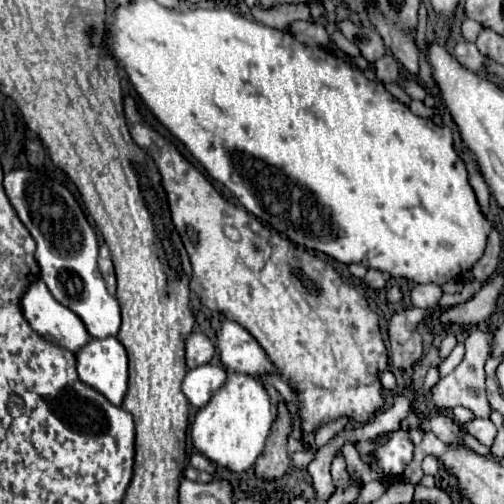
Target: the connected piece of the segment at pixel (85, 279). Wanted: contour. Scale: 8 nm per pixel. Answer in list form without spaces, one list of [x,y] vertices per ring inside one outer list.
[[[16,169],[4,175],[4,189],[20,221],[38,245],[36,261],[40,265],[40,277],[48,285],[54,299],[72,309],[84,321],[92,337],[116,337],[120,329],[120,305],[118,299],[108,293],[100,275],[96,263],[96,233],[72,193],[62,183],[50,179],[46,173],[30,169]]]

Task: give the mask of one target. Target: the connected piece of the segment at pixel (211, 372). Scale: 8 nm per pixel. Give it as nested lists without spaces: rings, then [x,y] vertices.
[[[206,363],[186,373],[182,391],[194,407],[204,407],[212,397],[212,393],[226,383],[226,379],[228,379],[228,373],[222,365]]]

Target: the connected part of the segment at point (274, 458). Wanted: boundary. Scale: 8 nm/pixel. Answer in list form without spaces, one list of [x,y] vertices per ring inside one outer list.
[[[280,401],[276,405],[276,409],[278,409],[278,415],[274,419],[264,453],[254,465],[256,477],[268,477],[268,479],[284,477],[288,473],[288,467],[290,467],[290,455],[288,455],[286,443],[288,443],[288,437],[292,433],[292,415],[290,415],[284,401]]]

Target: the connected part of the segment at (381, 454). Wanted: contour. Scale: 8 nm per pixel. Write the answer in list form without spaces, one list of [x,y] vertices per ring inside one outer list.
[[[406,429],[382,433],[374,439],[376,449],[370,453],[372,457],[372,469],[382,469],[388,477],[402,477],[404,469],[412,461],[414,455],[414,443],[410,439],[410,433]]]

